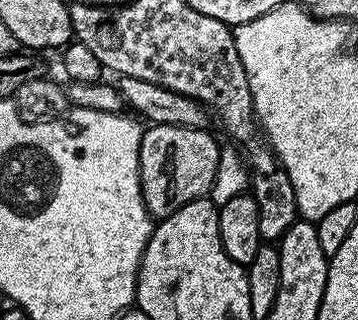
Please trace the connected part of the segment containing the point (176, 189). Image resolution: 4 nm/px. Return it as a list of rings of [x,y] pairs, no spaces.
[[[155,124],[141,133],[139,174],[145,209],[150,217],[164,218],[193,200],[210,195],[222,145],[205,128]]]

